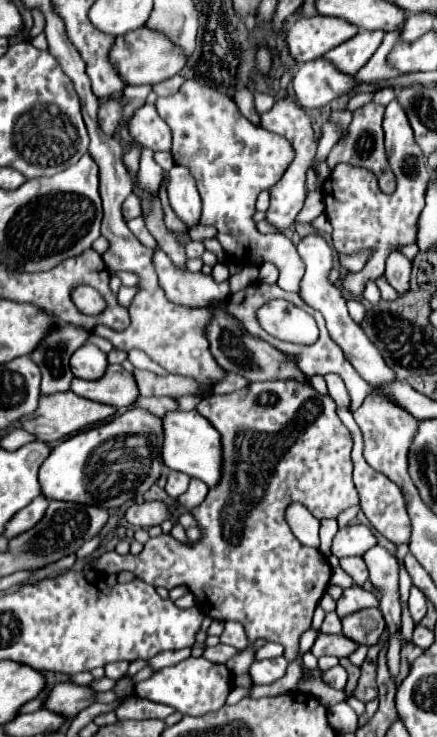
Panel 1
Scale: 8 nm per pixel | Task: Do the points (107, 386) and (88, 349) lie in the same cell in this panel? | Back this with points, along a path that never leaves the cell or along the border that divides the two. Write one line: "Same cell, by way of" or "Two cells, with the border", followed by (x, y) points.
Two cells, with the border (74, 377), (85, 379), (88, 381), (102, 378), (102, 375), (105, 375), (106, 367), (109, 364)

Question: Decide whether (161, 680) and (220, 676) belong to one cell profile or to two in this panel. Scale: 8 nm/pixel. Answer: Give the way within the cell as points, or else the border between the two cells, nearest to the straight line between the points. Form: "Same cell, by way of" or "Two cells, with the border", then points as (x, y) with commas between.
Same cell, by way of (165, 688), (184, 675)

